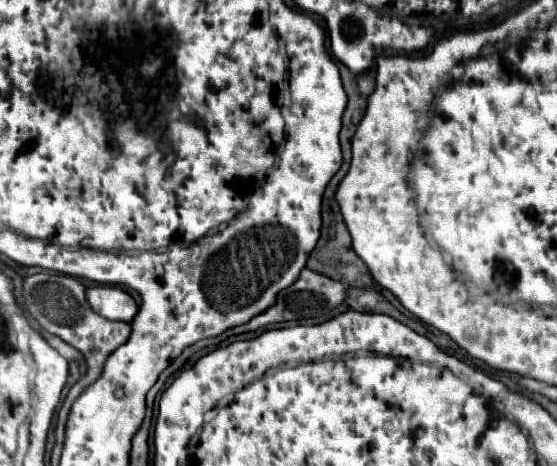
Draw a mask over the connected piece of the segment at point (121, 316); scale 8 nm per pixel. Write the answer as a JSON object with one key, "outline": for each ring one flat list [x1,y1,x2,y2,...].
{"outline":[[111,286,87,288,87,302,99,316,113,322,131,322,137,314,135,300,121,288]]}

